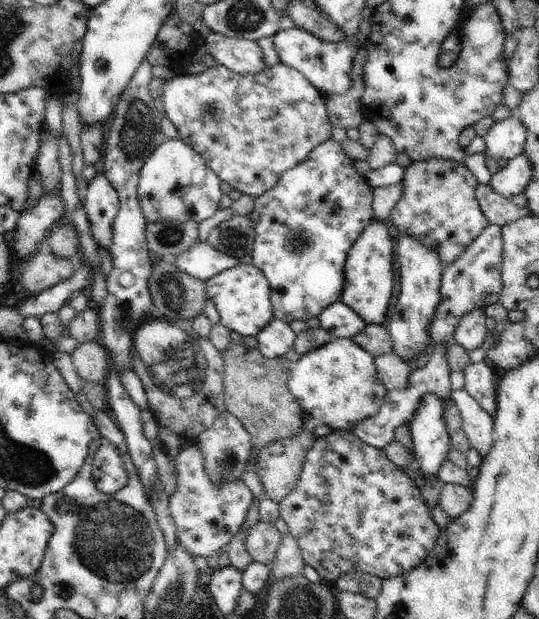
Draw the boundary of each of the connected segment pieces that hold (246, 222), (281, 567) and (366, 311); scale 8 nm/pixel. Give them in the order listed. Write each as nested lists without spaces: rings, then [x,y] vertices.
[[[240,215],[230,218],[210,232],[207,242],[211,248],[236,259],[251,255],[255,242],[252,220]]]
[[[288,532],[283,536],[274,561],[270,564],[272,574],[275,576],[274,582],[280,578],[286,578],[286,576],[303,574],[304,565],[300,546],[298,546],[296,538]]]
[[[373,219],[360,238],[352,244],[348,250],[348,257],[345,263],[345,282],[344,290],[340,301],[352,308],[366,325],[386,323],[386,316],[394,284],[394,252],[396,250],[396,241],[389,234],[388,228],[382,222]]]

